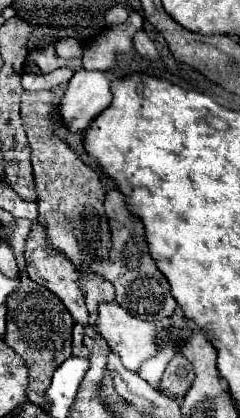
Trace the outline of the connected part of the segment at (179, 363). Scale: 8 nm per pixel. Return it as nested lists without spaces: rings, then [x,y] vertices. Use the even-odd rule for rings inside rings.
[[[177,353],[169,361],[169,365],[167,365],[165,373],[163,373],[161,387],[175,393],[177,397],[183,397],[189,391],[189,387],[193,383],[193,377],[195,377],[193,365],[183,357],[183,353]]]

